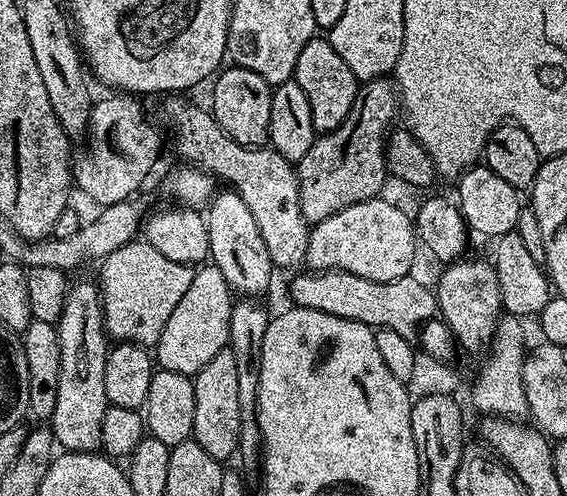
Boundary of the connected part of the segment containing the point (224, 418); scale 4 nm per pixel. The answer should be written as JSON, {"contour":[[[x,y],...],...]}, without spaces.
{"contour":[[[223,347],[206,365],[194,376],[194,429],[192,438],[210,457],[227,461],[231,455],[237,454],[240,446],[240,410],[238,409],[238,368],[234,365],[234,353],[231,347]]]}

